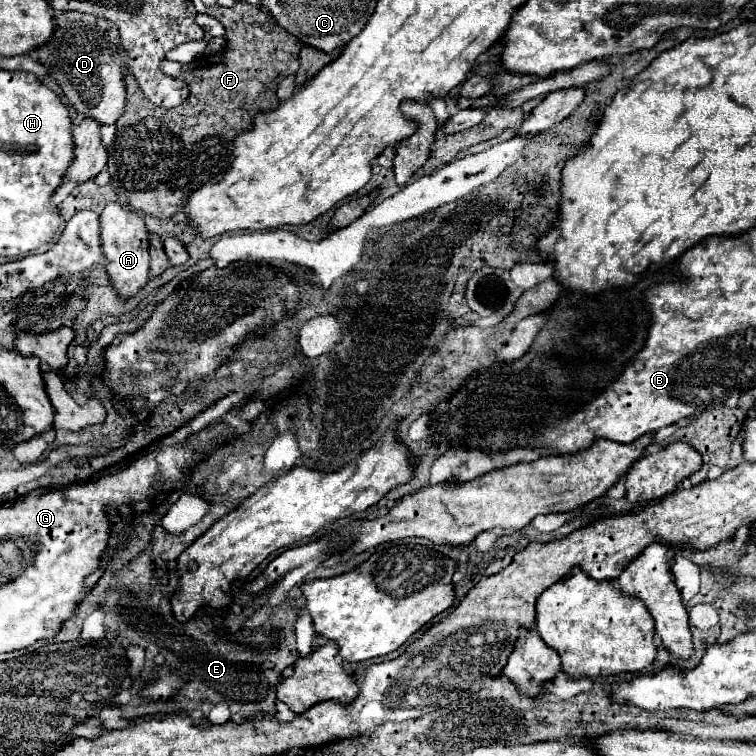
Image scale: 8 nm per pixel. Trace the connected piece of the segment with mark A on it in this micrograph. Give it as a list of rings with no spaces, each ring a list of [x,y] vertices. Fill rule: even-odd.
[[[117,202],[107,204],[101,214],[101,242],[105,252],[105,270],[111,286],[115,288],[119,298],[133,298],[149,280],[149,242],[143,218],[131,210],[125,210]]]

